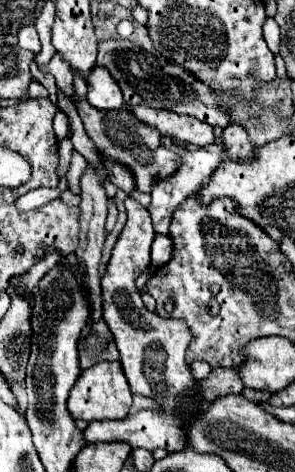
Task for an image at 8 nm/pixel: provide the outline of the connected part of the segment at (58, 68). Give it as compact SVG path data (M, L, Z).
M55 54L51 58L51 62L43 70L49 72L49 74L53 74L55 80L57 80L57 88L61 88L67 96L71 96L71 90L73 90L73 74L71 74L71 68L59 58L59 54Z

